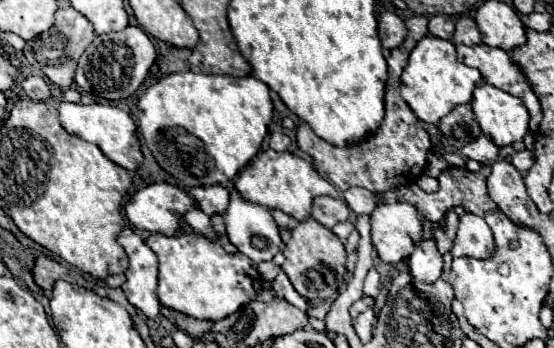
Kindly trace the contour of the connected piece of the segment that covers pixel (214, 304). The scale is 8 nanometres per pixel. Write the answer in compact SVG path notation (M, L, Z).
M212 215L212 229L216 231L216 239L208 239L194 231L178 231L168 237L162 233L154 233L146 239L148 247L158 255L160 273L158 273L158 299L164 307L180 311L194 319L220 321L248 301L256 299L262 279L254 269L252 261L242 253L226 253L220 245L220 237L224 235L224 219L222 215Z

